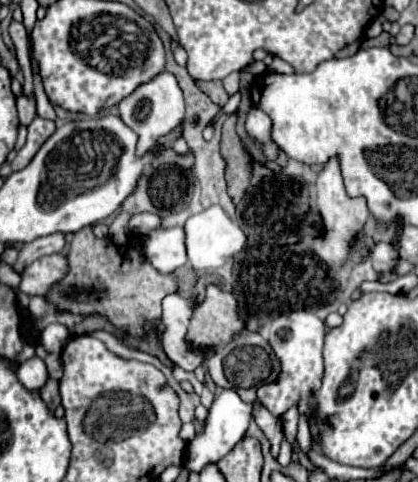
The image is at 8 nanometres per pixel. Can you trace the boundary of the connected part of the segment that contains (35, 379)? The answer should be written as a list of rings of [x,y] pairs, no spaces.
[[[33,357],[33,359],[25,361],[25,363],[21,363],[19,369],[17,369],[17,377],[31,391],[39,391],[49,379],[47,377],[47,367],[45,367],[43,359],[39,359],[39,357]]]

